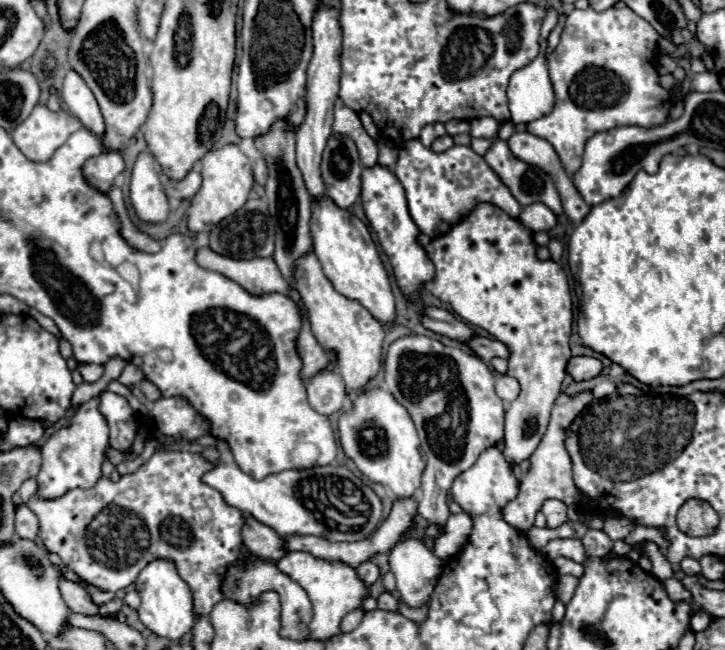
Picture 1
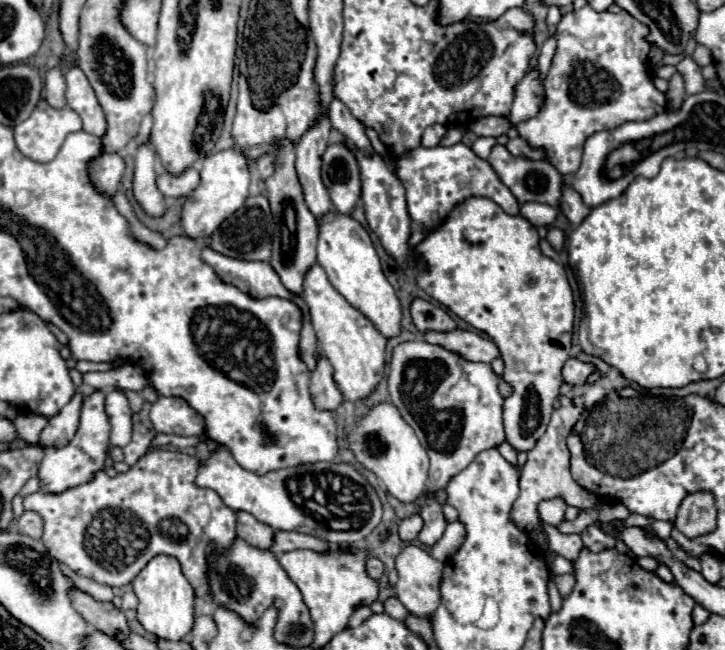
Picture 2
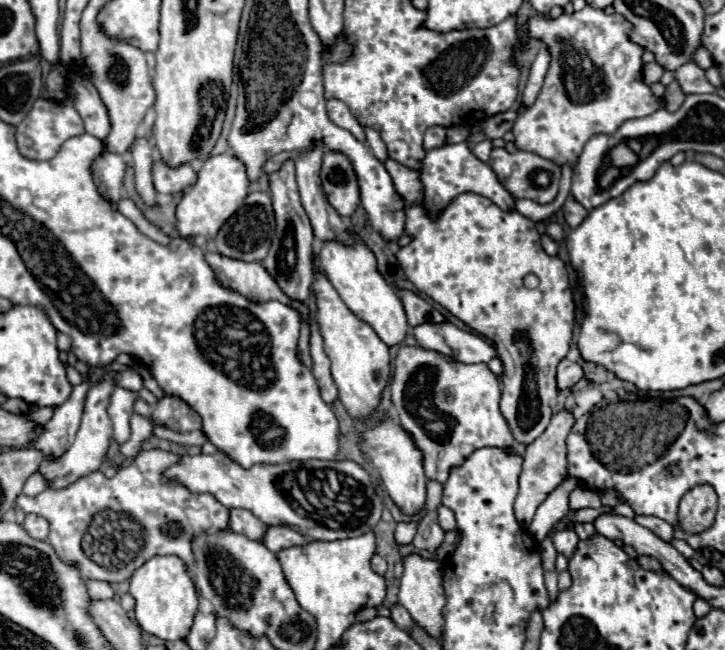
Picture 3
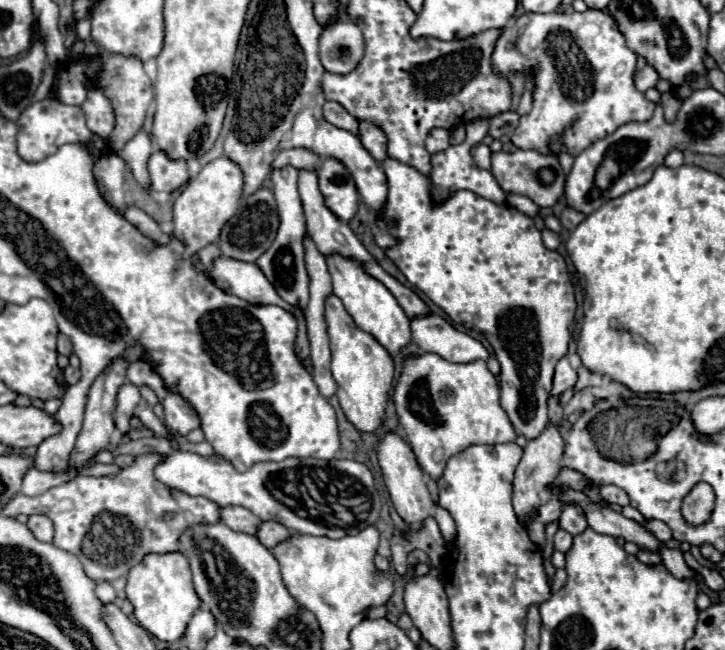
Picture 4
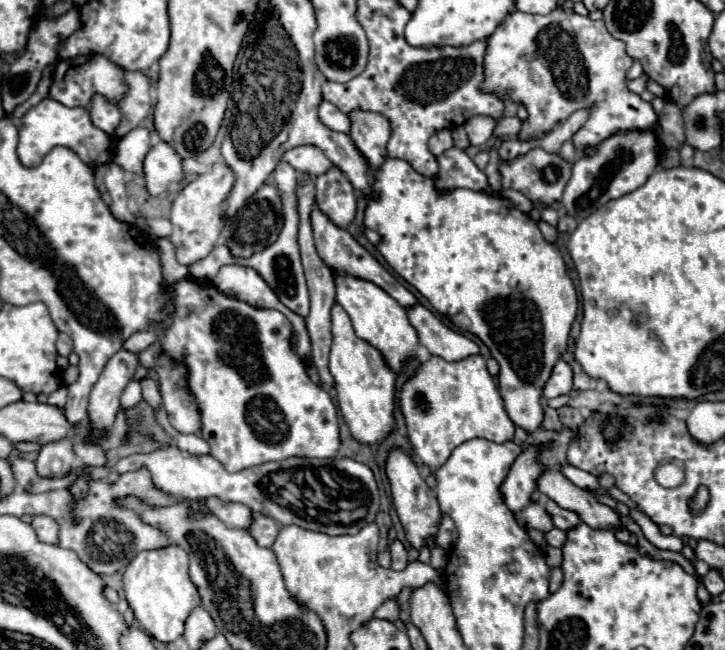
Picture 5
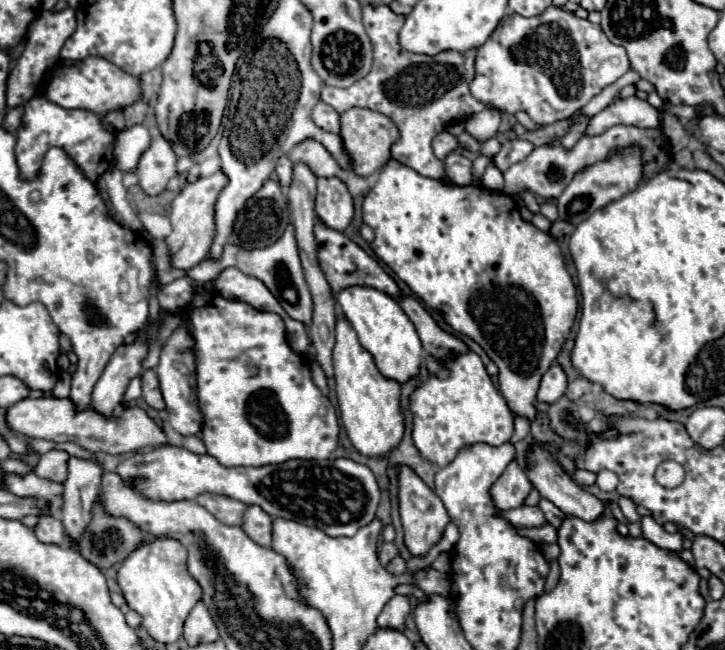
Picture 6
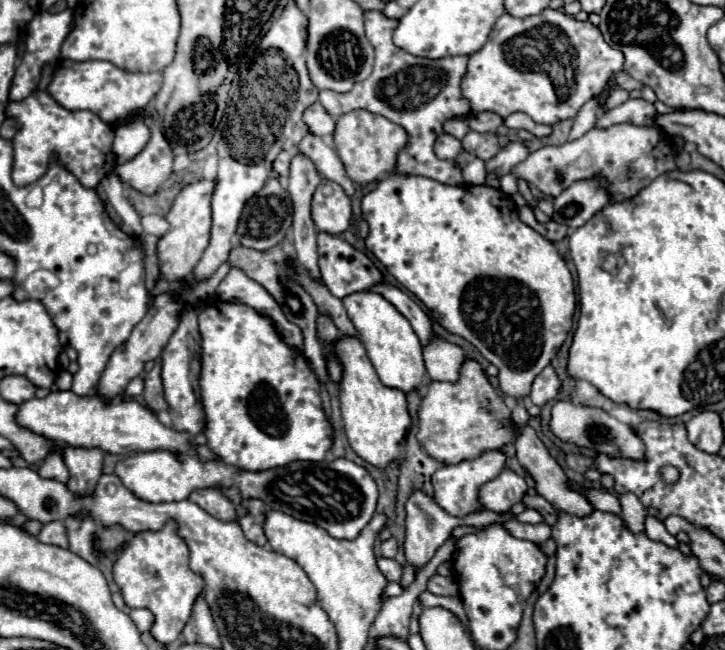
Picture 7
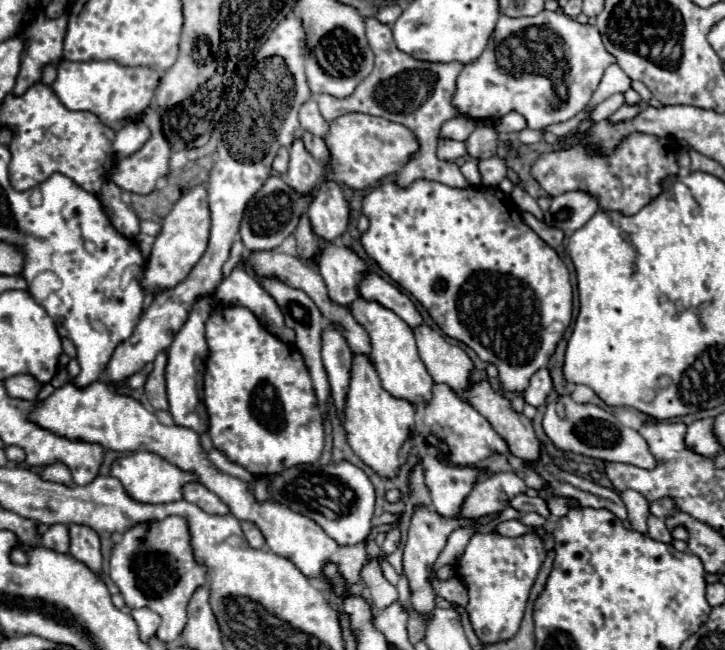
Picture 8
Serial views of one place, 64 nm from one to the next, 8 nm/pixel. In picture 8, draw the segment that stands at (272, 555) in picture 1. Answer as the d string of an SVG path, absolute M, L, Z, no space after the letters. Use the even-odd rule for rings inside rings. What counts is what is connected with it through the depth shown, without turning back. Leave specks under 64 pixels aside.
M192 482L192 484L184 486L184 500L200 506L208 514L224 516L230 512L230 508L214 492L210 492L206 486L202 486L200 482Z

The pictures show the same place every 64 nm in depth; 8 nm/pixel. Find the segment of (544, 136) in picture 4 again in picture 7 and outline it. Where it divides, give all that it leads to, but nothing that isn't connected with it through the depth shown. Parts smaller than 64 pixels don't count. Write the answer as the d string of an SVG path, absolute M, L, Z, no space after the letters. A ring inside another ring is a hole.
M546 8L542 14L528 18L516 18L510 14L500 16L484 48L480 48L470 56L468 76L464 78L462 90L464 98L468 98L472 104L472 112L492 110L502 118L514 112L524 112L534 122L552 126L560 120L574 118L590 98L602 92L610 76L622 70L624 70L624 54L604 42L598 26L590 22L580 22L574 16L564 14L562 10ZM641 98L629 99L603 115L598 115L596 127L606 129L615 124L622 124L622 122L636 124L636 126L652 126L656 116L658 116L658 112L654 108L654 104Z

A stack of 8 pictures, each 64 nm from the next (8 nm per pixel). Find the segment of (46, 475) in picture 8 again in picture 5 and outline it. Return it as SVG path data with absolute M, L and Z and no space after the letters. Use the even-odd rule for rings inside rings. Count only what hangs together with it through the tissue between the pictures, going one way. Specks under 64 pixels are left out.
M70 436L58 440L58 442L44 444L34 462L38 474L46 476L46 478L64 476L76 462L76 454L72 452L74 444L76 444L76 438L70 438Z

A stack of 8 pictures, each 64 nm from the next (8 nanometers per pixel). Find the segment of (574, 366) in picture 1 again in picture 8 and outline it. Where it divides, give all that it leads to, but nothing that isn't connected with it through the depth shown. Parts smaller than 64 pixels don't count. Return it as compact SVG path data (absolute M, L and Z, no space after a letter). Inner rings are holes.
M542 368L542 370L538 370L532 376L530 386L524 392L524 398L526 398L528 404L532 404L532 406L538 408L538 406L542 406L546 402L546 398L548 398L550 392L552 392L552 378L550 378L548 368Z

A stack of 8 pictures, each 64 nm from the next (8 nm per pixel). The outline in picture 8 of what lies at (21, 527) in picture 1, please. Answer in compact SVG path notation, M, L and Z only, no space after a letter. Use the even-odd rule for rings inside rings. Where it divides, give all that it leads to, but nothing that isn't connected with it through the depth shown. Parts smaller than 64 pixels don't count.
M52 524L40 538L42 546L52 548L56 552L68 552L70 540L68 540L68 526L66 524Z

